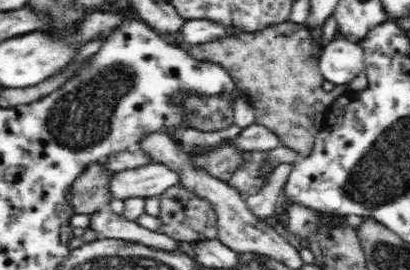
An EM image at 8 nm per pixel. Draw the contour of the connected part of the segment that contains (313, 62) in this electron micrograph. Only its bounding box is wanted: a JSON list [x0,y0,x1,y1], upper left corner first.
[187,21,347,158]

